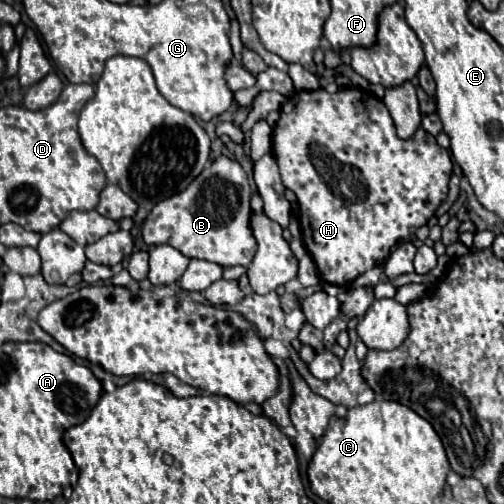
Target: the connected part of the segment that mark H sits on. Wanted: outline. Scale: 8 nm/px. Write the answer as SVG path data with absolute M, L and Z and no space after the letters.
M317 89L317 91L297 91L293 93L281 107L281 117L273 129L273 145L271 151L277 159L279 165L279 173L281 173L281 181L287 189L291 189L297 199L299 199L299 225L301 225L301 235L303 235L303 245L309 251L309 255L313 257L317 271L321 275L323 281L331 283L331 285L339 285L339 287L347 287L355 281L355 277L359 277L361 273L365 273L367 269L371 269L375 263L383 261L389 257L389 249L399 241L399 239L407 239L415 233L417 227L425 225L431 215L435 213L435 209L441 205L441 201L447 197L447 183L451 177L451 169L453 169L453 161L447 149L439 147L435 137L429 135L427 131L419 129L411 139L403 141L397 137L395 133L395 123L385 107L385 103L381 99L377 99L373 93L369 91L361 91L361 89L339 89L335 93L327 93L325 89Z

